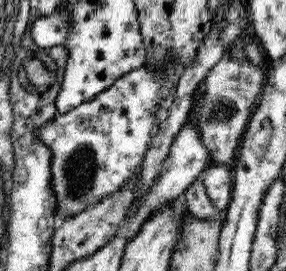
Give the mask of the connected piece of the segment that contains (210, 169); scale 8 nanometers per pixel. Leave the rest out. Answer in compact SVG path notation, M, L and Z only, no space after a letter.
M210 165L202 173L201 181L213 206L225 212L230 205L234 187L229 169L226 166Z

